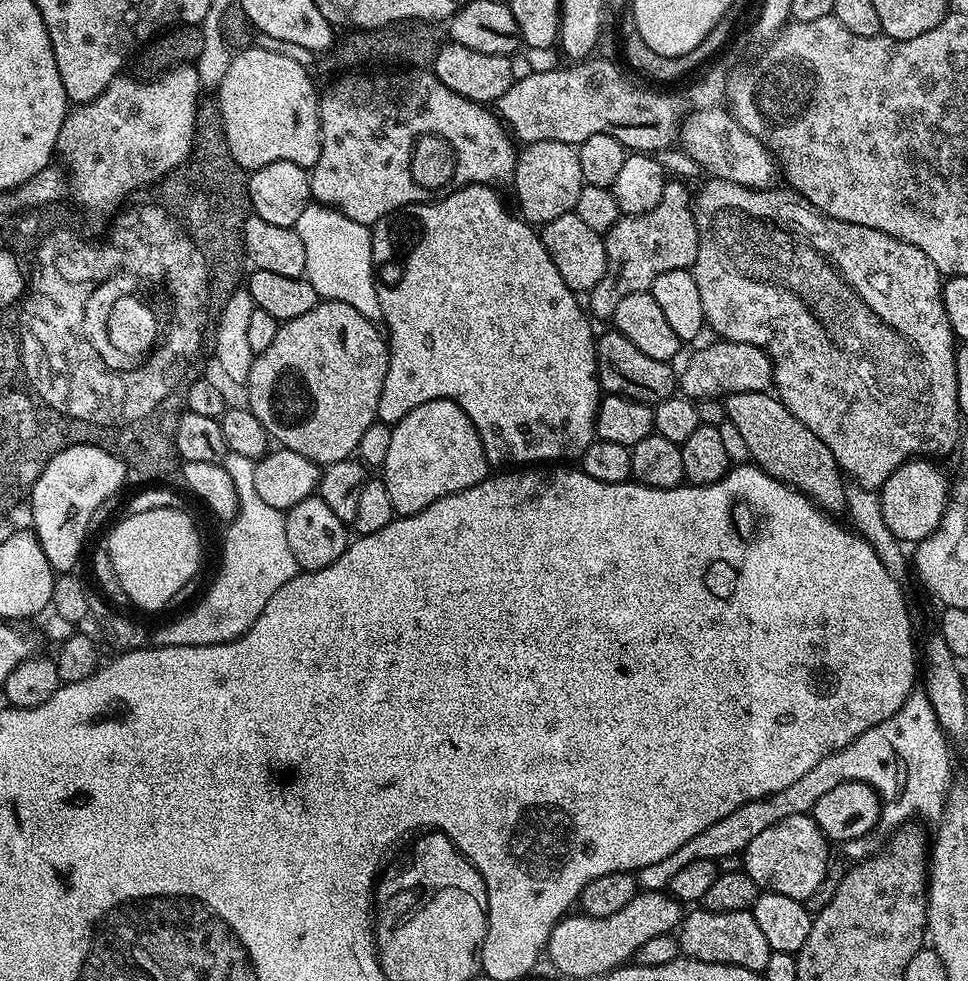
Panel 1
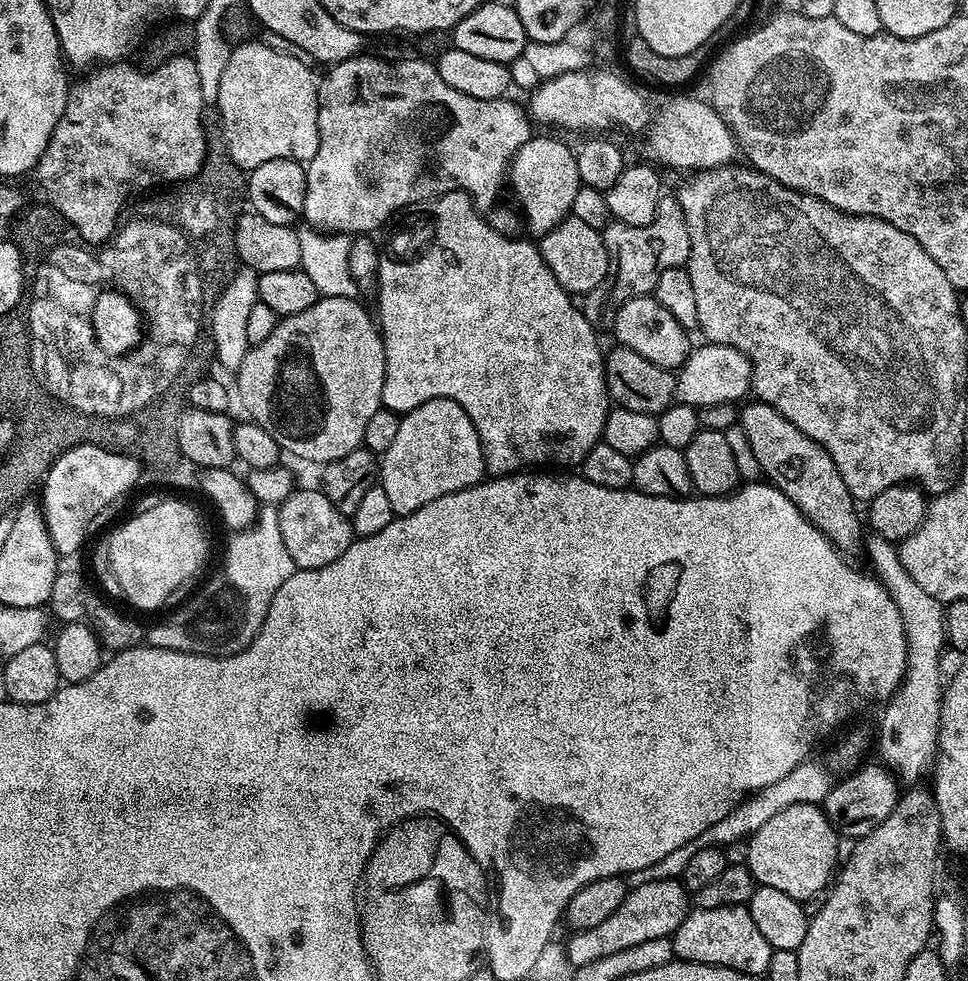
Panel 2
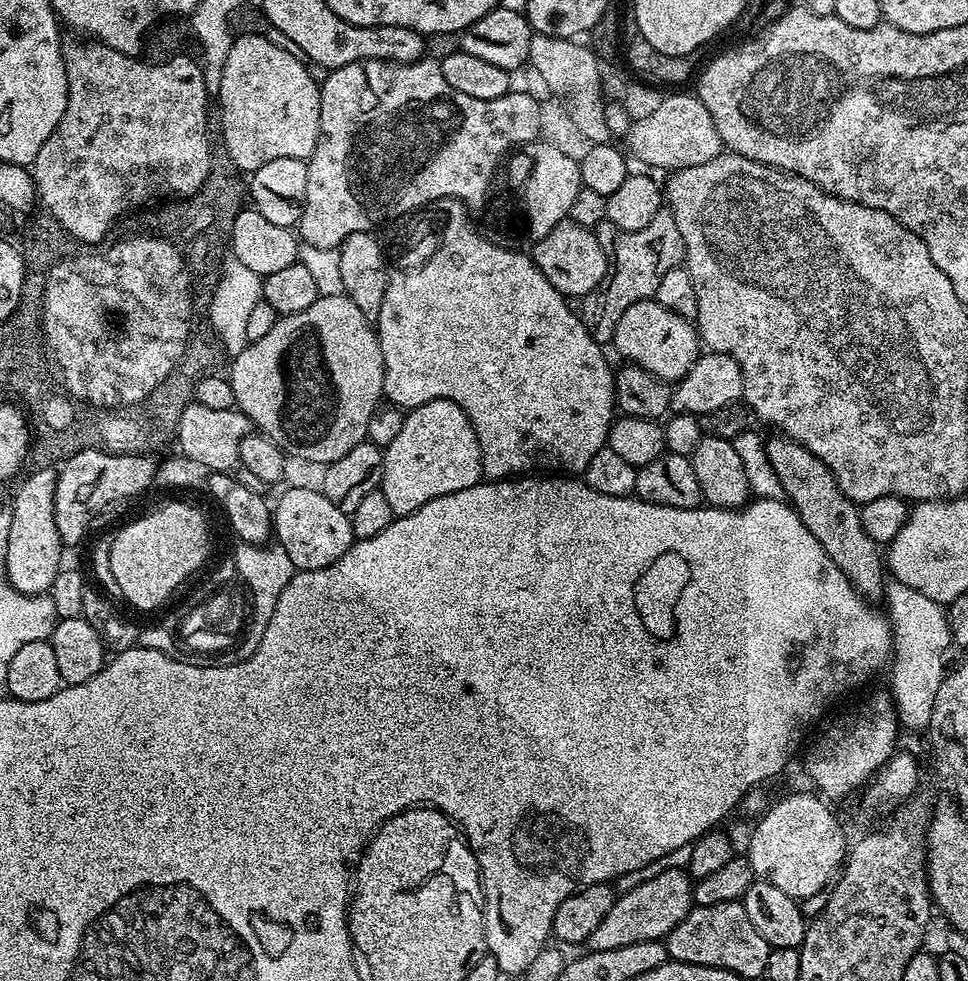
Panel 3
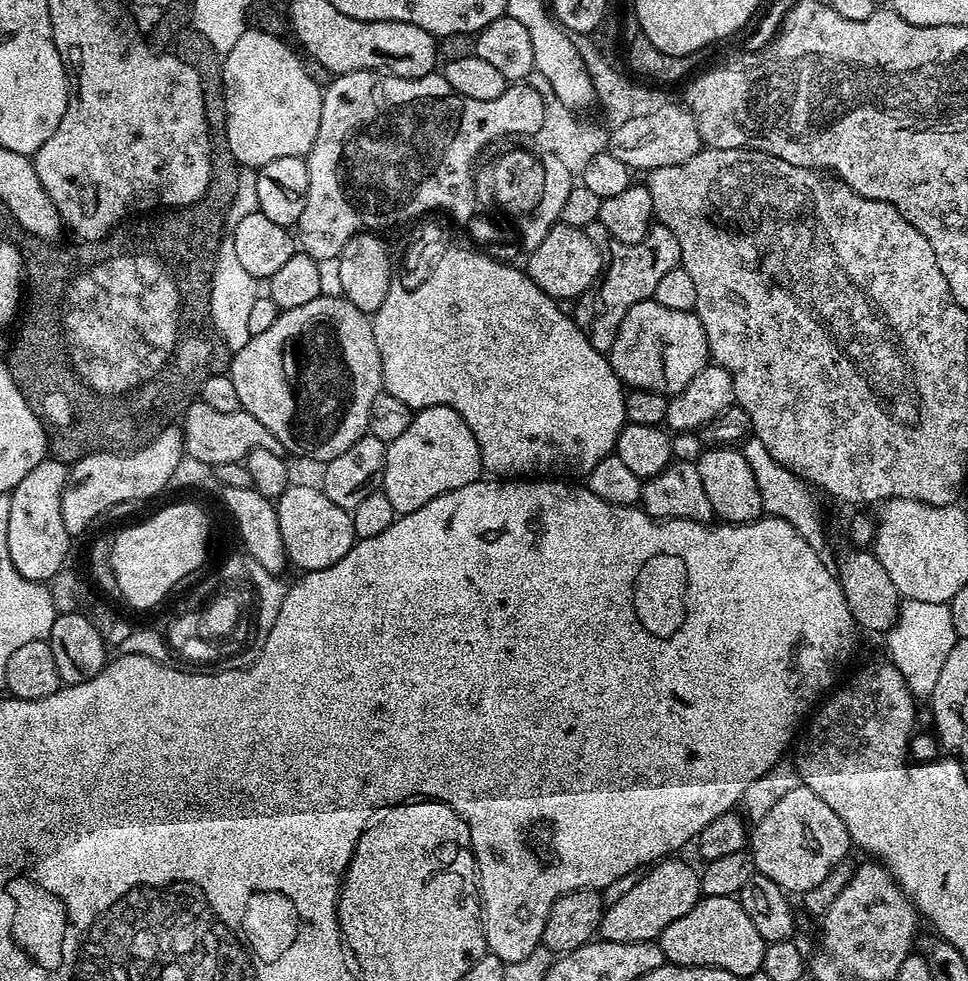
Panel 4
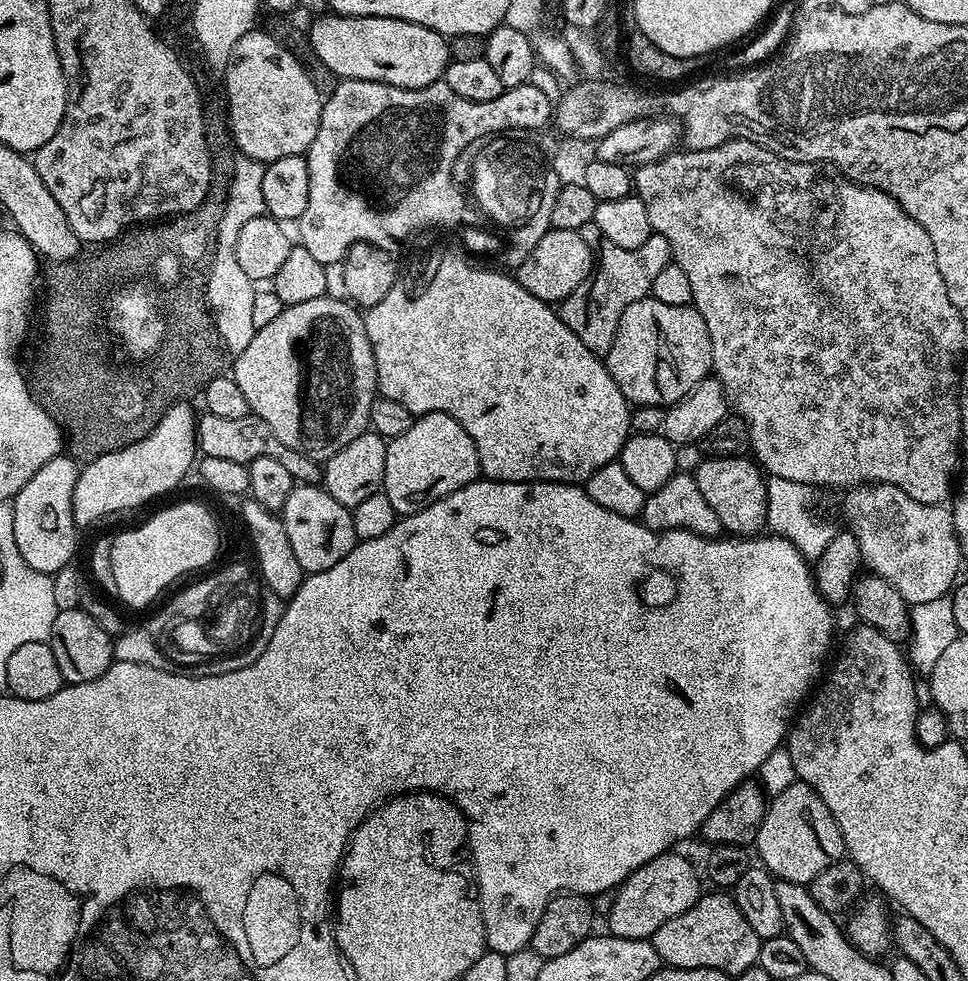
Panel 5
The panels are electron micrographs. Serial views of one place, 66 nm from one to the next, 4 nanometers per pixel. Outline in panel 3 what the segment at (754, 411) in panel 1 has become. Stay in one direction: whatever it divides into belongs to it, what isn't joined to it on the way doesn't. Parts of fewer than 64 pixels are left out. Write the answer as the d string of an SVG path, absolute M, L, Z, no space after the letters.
M787 438L775 439L767 441L766 454L778 474L781 491L796 509L798 518L802 518L806 530L822 542L834 566L846 574L857 594L869 602L876 602L879 596L881 599L886 592L886 560L881 545L866 534L856 501L842 494L832 471L817 456L810 454L806 446Z

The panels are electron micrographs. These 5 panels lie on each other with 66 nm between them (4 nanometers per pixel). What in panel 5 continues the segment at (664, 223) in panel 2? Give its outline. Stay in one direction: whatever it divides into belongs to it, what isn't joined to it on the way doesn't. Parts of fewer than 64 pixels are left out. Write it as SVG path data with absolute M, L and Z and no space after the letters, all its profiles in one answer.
M592 220L586 222L579 232L594 257L592 272L582 282L582 286L574 290L574 294L560 301L558 311L562 322L566 322L566 326L578 334L582 346L604 358L610 346L614 346L614 334L618 334L618 322L626 306L645 299L651 293L654 278L667 264L673 263L672 251L670 242L655 234L634 250L622 250L622 246L614 246L614 242L610 242L610 238L606 238Z

